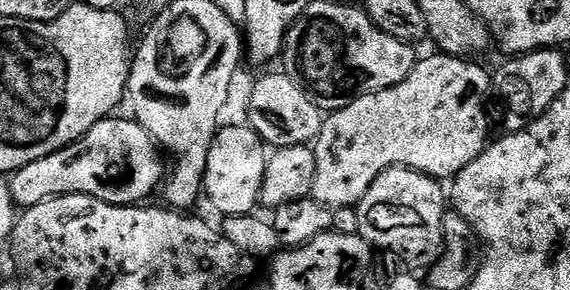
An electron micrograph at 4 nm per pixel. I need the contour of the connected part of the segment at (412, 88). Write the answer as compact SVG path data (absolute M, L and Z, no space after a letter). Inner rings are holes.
M435 54L417 59L416 64L398 82L386 90L366 94L345 108L331 113L321 123L320 132L314 141L318 158L318 174L314 174L314 190L311 199L333 210L351 209L370 190L373 182L391 168L413 168L432 179L441 182L451 181L478 154L482 154L490 143L488 136L488 112L484 103L488 100L488 87L494 80L488 77L486 69L472 58Z

